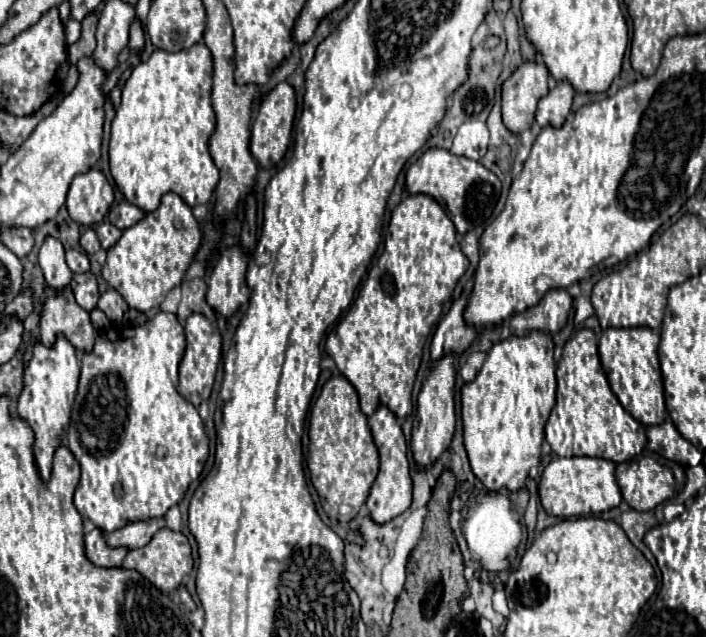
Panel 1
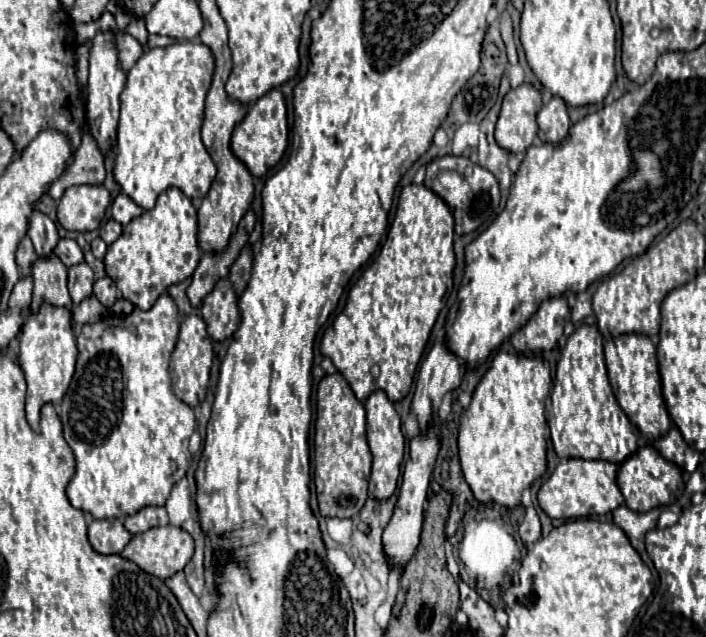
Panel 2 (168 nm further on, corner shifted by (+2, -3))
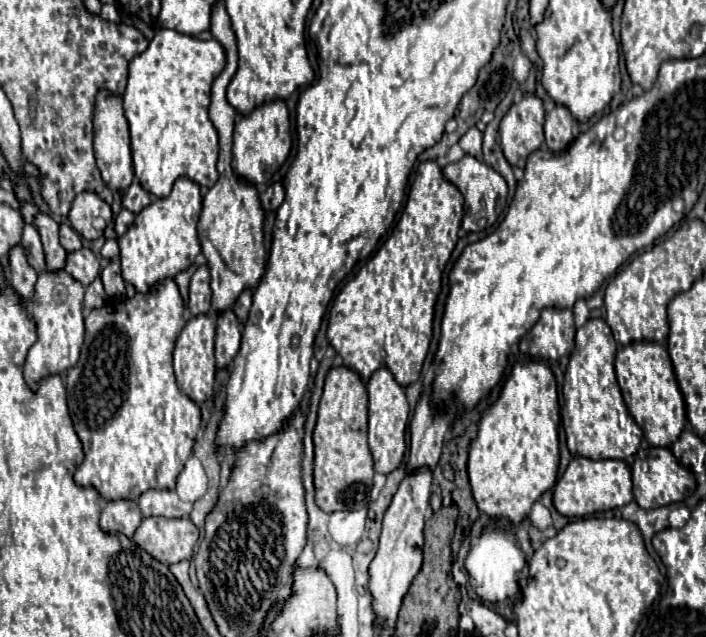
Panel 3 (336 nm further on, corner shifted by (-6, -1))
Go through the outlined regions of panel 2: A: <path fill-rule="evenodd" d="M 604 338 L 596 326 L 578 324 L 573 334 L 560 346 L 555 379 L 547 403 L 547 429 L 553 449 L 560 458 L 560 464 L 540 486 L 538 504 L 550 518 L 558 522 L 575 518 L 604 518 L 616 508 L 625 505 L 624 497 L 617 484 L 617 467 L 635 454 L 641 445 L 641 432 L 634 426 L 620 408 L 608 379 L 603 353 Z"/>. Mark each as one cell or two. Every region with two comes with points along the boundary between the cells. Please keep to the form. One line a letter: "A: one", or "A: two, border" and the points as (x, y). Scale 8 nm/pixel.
A: two, border (560, 459), (565, 457), (605, 459), (617, 465)

